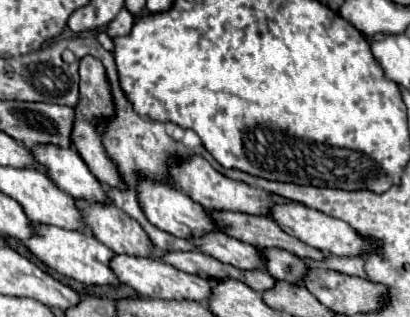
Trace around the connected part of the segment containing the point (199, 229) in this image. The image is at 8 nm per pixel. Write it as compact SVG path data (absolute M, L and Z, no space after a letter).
M144 181L144 183L140 183L140 189L138 189L138 201L140 201L148 221L154 227L158 227L174 237L186 239L186 235L206 235L206 231L220 231L220 227L214 223L214 219L210 219L210 211L204 209L200 203L194 203L186 193L178 191L176 187Z

